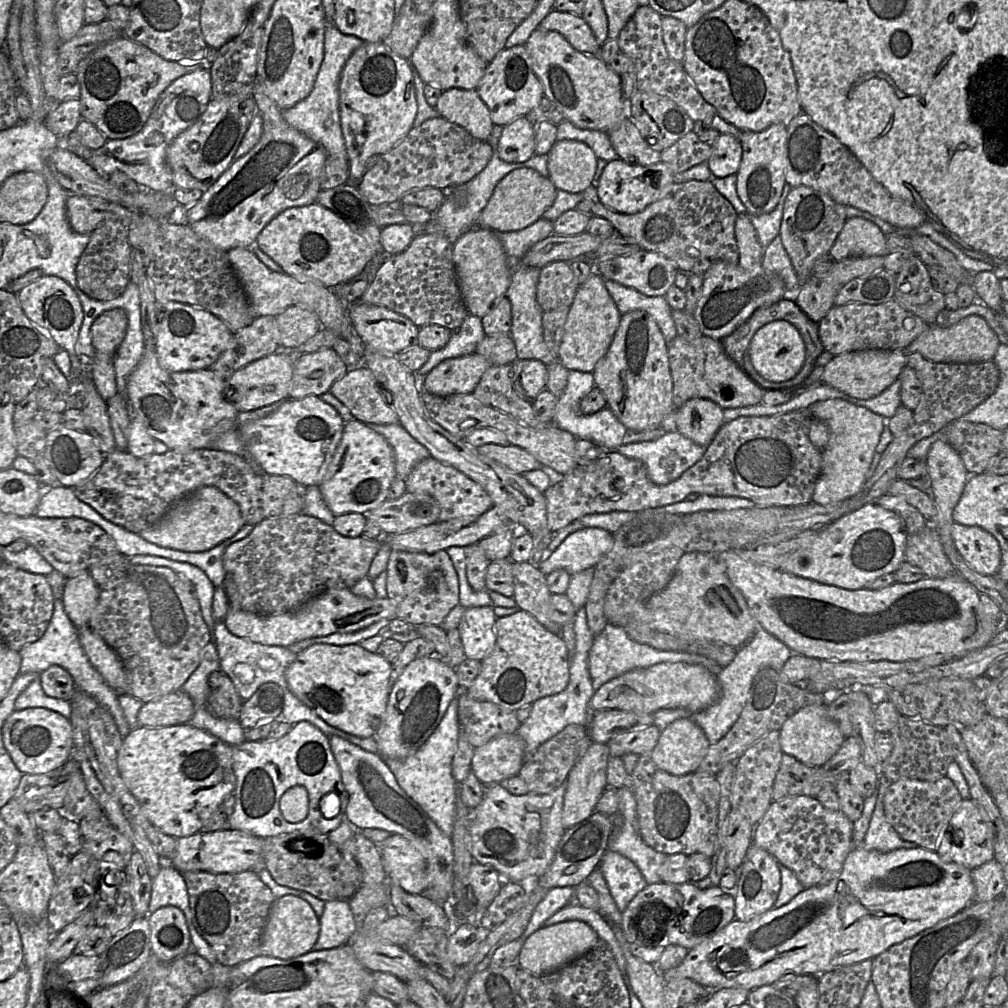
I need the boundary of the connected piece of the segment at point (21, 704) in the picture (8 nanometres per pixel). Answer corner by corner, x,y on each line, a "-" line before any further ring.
40,678
33,680
15,701
15,710
41,707
55,711
70,719
71,705
68,701
48,696
41,685

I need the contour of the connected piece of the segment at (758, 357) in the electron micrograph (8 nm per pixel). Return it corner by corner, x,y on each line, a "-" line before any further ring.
776,320
762,326
752,337
748,356
754,369
766,380
780,383
794,378
801,370
806,349
798,330
786,320

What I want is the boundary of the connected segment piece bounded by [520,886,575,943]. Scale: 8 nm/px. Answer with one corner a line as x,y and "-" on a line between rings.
563,886
549,889
542,901
536,906
527,927
520,936
523,943
532,933
543,927
548,918
567,906
574,896
575,887

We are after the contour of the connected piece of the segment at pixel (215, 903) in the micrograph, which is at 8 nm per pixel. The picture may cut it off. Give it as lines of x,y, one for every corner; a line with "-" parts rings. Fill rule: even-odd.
252,870
237,873
187,871
183,872
182,876
187,887
192,925
208,943
217,961
225,966
235,966
260,956
264,928
276,897
259,876

